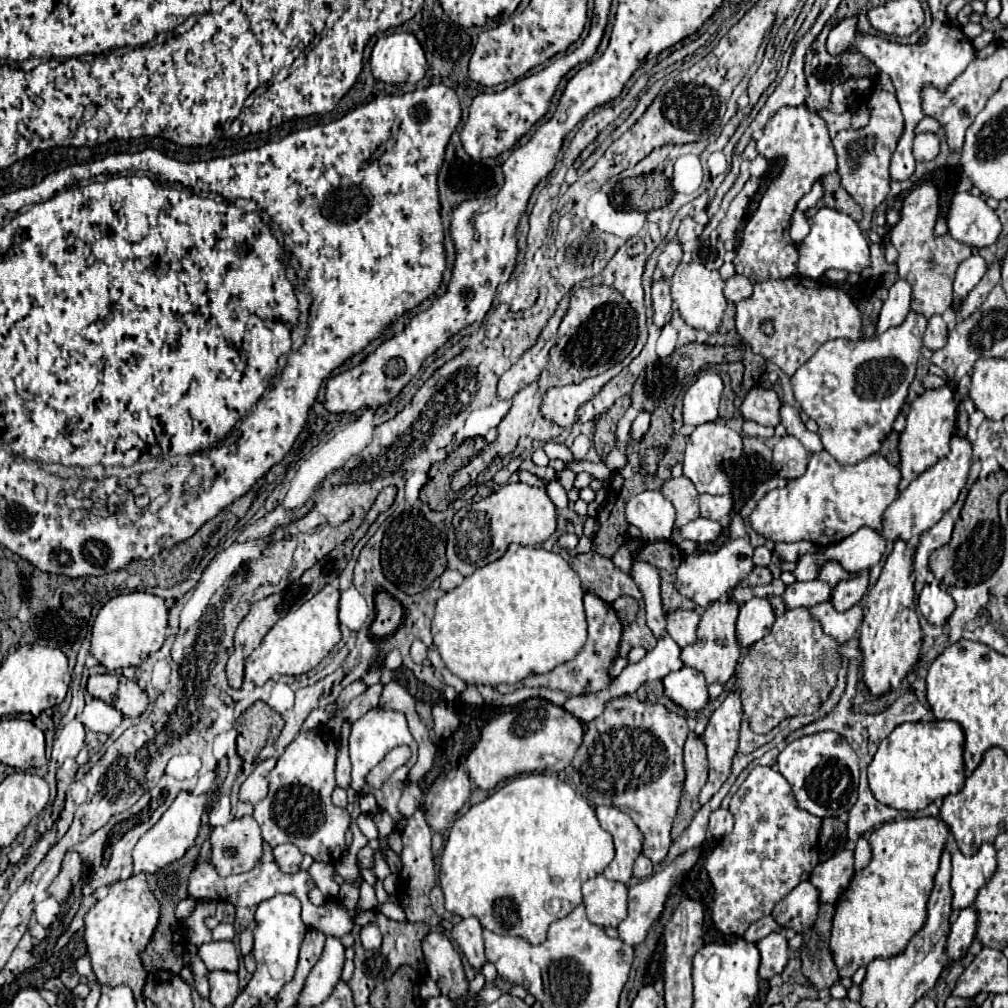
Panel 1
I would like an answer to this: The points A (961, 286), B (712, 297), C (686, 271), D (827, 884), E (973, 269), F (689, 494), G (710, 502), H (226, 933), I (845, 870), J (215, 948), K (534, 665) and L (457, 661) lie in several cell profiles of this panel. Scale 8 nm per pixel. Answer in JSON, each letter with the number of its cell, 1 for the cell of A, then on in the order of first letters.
{"A":1,"B":2,"C":2,"D":3,"E":1,"F":4,"G":5,"H":6,"I":3,"J":7,"K":8,"L":8}

